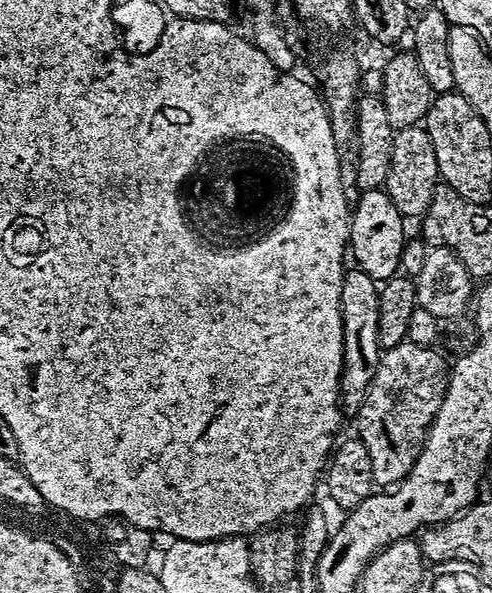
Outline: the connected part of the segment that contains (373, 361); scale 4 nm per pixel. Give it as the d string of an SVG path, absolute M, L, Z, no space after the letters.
M346 269L341 285L341 320L343 330L343 364L341 365L340 405L344 413L356 415L369 391L383 347L379 345L379 283L367 272Z

